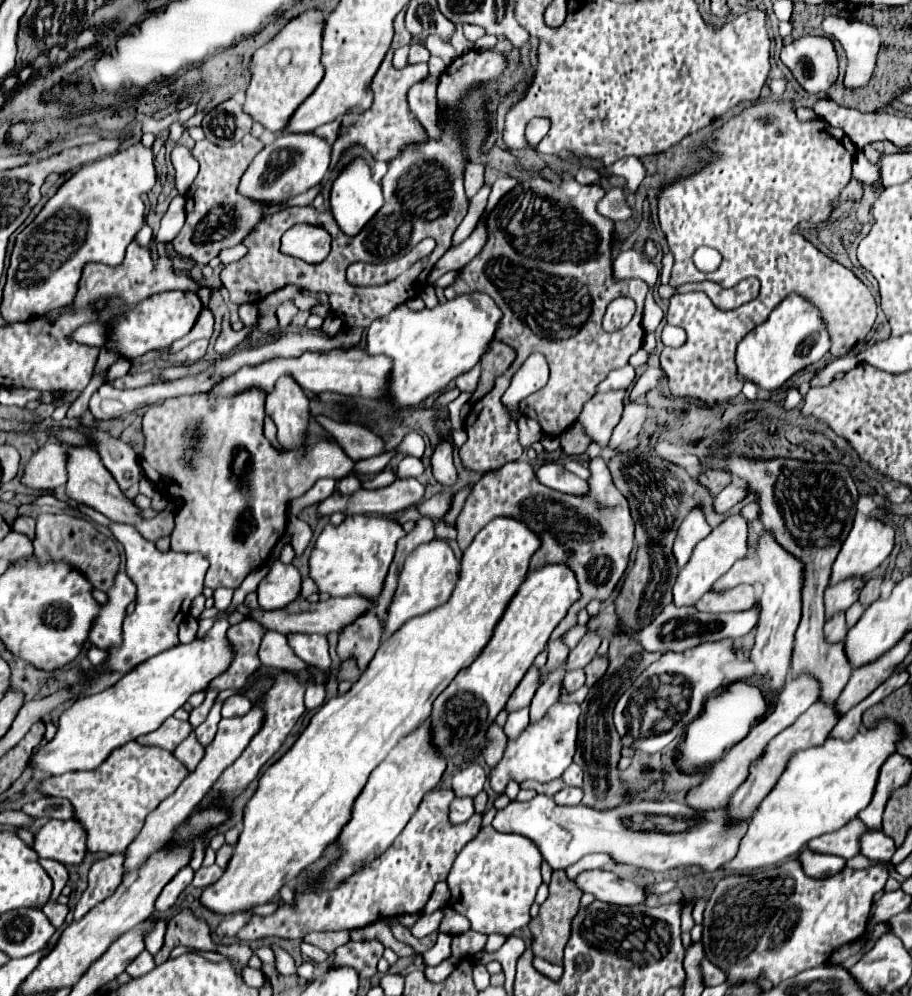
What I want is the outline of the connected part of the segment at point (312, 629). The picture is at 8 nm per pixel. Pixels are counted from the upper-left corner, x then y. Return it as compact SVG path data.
M306 578L304 584L302 584L302 600L296 600L294 604L288 604L286 608L280 608L280 610L254 610L250 616L254 616L256 620L262 620L264 628L268 630L276 630L280 634L294 634L294 632L300 632L300 634L330 634L330 632L338 632L342 630L344 626L352 624L358 616L362 616L364 612L370 610L372 606L372 600L364 598L364 596L344 596L344 598L330 598L326 602L316 602L316 604L310 604L306 602L304 598L308 598L310 594L318 594L318 586L314 586L314 580L312 578Z

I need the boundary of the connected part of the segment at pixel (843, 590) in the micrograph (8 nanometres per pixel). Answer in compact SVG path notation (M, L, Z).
M852 576L848 580L842 580L838 584L830 584L824 592L824 602L826 602L826 618L830 618L834 612L848 610L860 594L860 588L864 586L862 576Z

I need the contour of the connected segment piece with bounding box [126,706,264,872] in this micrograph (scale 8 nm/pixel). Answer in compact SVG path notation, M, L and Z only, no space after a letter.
M252 706L252 710L246 716L240 718L222 718L218 724L218 732L216 738L212 740L212 744L206 746L206 754L200 760L200 764L196 766L196 770L176 788L176 792L172 796L168 796L154 812L148 814L144 828L140 830L140 834L136 836L134 844L130 844L130 848L126 852L130 852L130 860L126 862L126 872L138 868L140 864L144 864L144 860L156 852L156 848L162 848L162 844L170 838L170 834L174 832L176 824L182 824L188 814L200 804L200 800L210 792L210 788L214 786L214 782L220 778L220 774L234 764L234 760L246 750L246 744L250 744L250 740L260 732L264 722L264 710L258 706Z

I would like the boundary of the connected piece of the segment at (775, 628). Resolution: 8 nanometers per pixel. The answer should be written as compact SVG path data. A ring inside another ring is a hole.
M766 530L758 544L754 546L754 556L740 558L720 580L714 582L712 592L726 592L739 584L756 584L760 582L764 586L762 590L762 626L758 626L756 644L752 648L752 662L756 664L756 678L762 680L770 692L778 692L788 674L792 646L794 646L794 632L800 622L800 592L804 584L804 564L792 556L788 550L784 550L770 530Z

